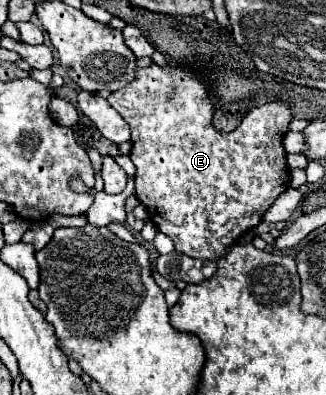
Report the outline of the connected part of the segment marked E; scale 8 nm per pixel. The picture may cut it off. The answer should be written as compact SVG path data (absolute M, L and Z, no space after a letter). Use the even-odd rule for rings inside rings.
M150 65L146 69L138 69L136 73L136 79L132 83L128 83L124 89L120 91L114 91L110 97L108 97L108 103L124 117L124 121L130 125L132 129L132 151L130 151L130 159L134 161L136 165L136 197L142 205L146 205L148 209L148 215L150 215L150 221L158 227L160 233L168 235L172 241L174 241L174 247L176 251L184 253L184 255L190 255L190 257L198 257L198 259L212 259L216 261L218 255L224 255L226 247L236 243L236 239L250 231L250 227L256 227L262 219L262 215L268 211L268 207L278 199L280 193L284 193L288 189L288 179L290 179L290 173L286 169L286 151L284 151L284 145L282 145L282 139L284 139L284 133L286 133L286 127L288 127L288 121L292 119L292 113L290 109L280 103L280 101L270 101L266 105L260 105L253 107L245 113L242 117L242 123L238 125L238 129L230 131L230 133L222 133L218 129L214 129L212 125L212 113L214 113L214 107L208 99L208 91L202 83L202 79L196 77L196 73L184 73L184 71L190 71L190 69L182 69L182 67L158 67L158 65Z

